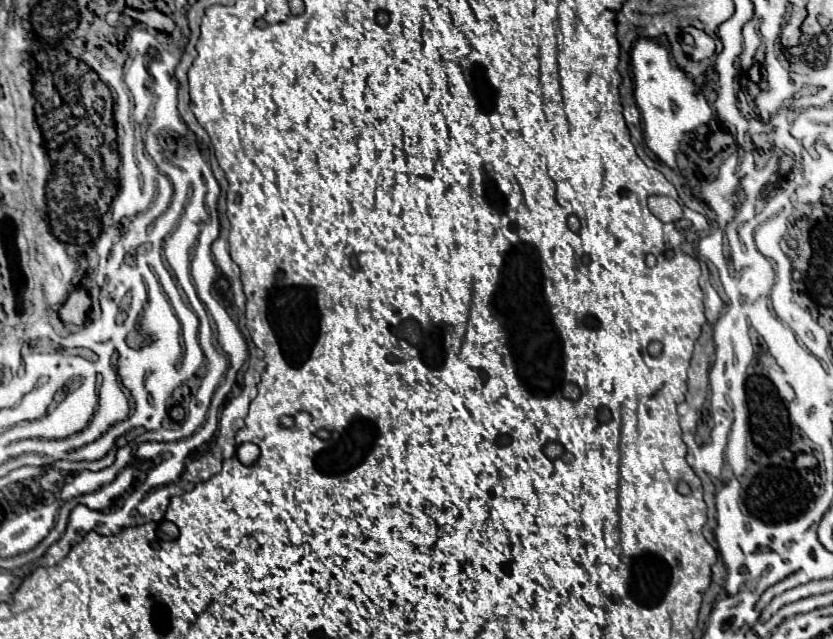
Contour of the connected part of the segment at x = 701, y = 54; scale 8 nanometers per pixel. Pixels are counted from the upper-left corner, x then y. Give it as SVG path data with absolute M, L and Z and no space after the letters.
M687 28L687 32L693 36L693 40L695 40L695 46L693 46L693 50L689 50L687 54L689 54L689 58L693 58L693 60L703 60L703 58L709 58L709 56L713 56L713 52L715 52L715 42L713 42L713 38L711 36L707 36L703 30L695 30L695 28Z

